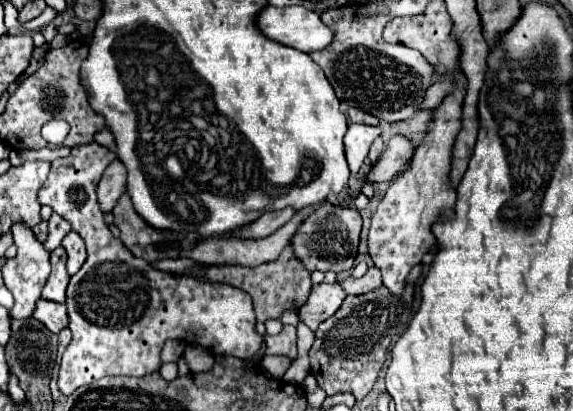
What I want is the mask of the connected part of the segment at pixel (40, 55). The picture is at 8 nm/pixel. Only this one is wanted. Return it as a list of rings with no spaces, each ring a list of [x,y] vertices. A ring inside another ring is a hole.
[[[38,47],[38,49],[34,49],[34,53],[32,53],[32,59],[30,59],[30,65],[28,65],[28,69],[24,71],[24,75],[18,79],[18,85],[26,79],[26,77],[30,77],[32,73],[36,73],[36,69],[38,67],[42,67],[42,63],[44,63],[44,57],[46,57],[46,49],[42,49],[42,47]]]

